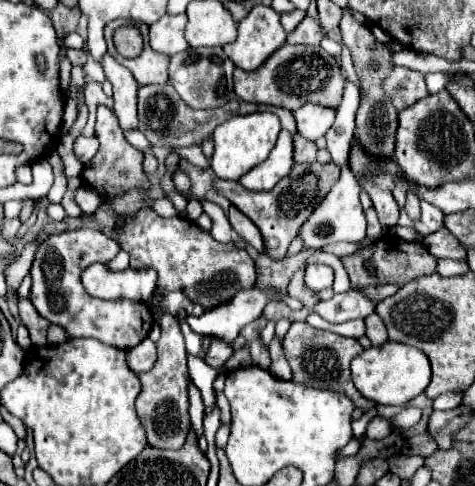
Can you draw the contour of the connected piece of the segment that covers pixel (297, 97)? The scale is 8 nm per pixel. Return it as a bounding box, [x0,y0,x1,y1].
[234,44,344,110]

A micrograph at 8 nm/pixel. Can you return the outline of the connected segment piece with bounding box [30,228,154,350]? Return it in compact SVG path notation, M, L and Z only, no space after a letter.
M66 230L60 234L52 234L40 242L36 258L32 262L32 290L30 300L38 314L46 318L50 324L62 326L70 338L96 338L108 346L130 350L138 346L150 332L154 320L152 312L142 302L132 300L114 300L104 302L100 298L92 298L82 282L80 274L94 262L108 262L112 256L120 252L116 240L108 238L98 230Z

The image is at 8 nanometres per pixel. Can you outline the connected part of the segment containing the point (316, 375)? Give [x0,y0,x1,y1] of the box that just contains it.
[282,322,374,410]

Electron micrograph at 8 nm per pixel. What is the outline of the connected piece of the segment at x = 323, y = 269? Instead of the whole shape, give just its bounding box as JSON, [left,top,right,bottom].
[304,262,334,292]

